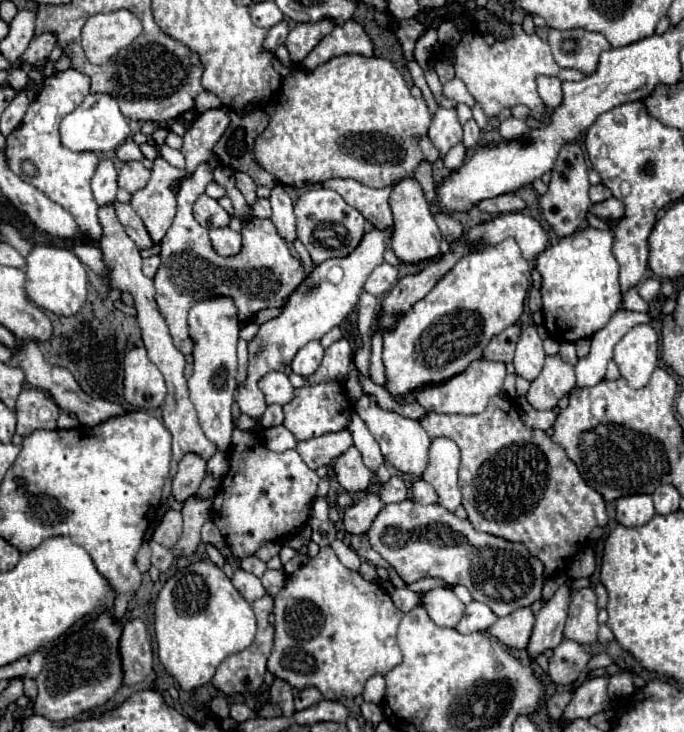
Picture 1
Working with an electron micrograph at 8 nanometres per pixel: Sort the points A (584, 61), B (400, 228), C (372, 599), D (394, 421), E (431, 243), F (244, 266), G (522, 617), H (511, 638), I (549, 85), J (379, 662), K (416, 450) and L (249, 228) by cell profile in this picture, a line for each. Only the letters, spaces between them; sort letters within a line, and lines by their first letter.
A
B E
C J
D K
F L
G H
I

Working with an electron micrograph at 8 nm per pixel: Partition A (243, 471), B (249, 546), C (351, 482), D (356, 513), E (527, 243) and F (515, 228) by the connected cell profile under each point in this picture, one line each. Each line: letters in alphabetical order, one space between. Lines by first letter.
A B
C
D
E F

